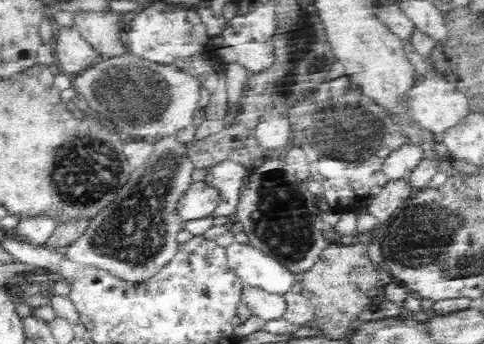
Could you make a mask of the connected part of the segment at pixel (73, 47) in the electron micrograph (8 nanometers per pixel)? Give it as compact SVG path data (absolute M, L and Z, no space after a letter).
M75 24L59 30L52 49L56 71L74 78L101 60L95 49L83 40Z

